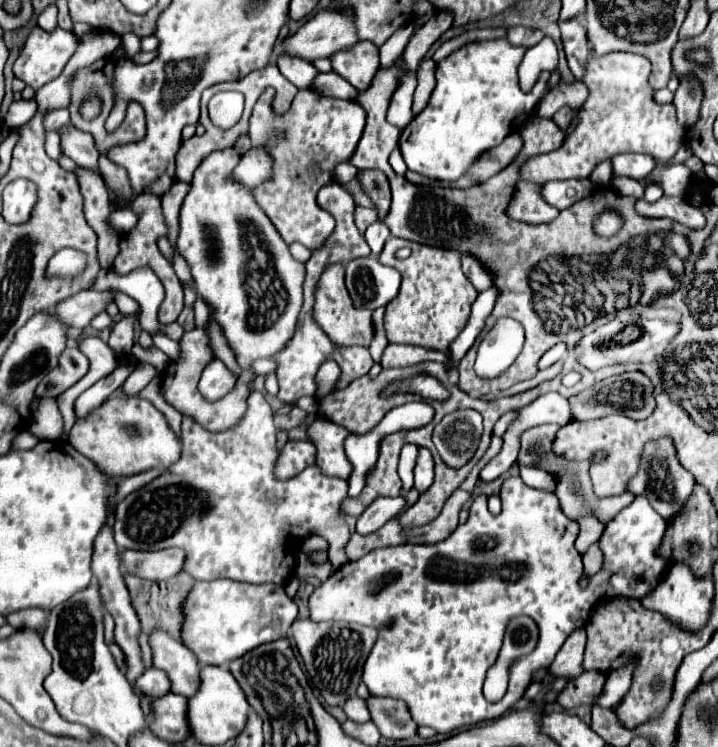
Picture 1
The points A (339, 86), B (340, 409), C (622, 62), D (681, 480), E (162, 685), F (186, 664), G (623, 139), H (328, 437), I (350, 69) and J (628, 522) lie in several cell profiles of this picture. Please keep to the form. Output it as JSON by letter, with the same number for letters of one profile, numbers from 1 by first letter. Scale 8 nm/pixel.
{"A":1,"B":2,"C":3,"D":4,"E":5,"F":6,"G":3,"H":7,"I":8,"J":9}

